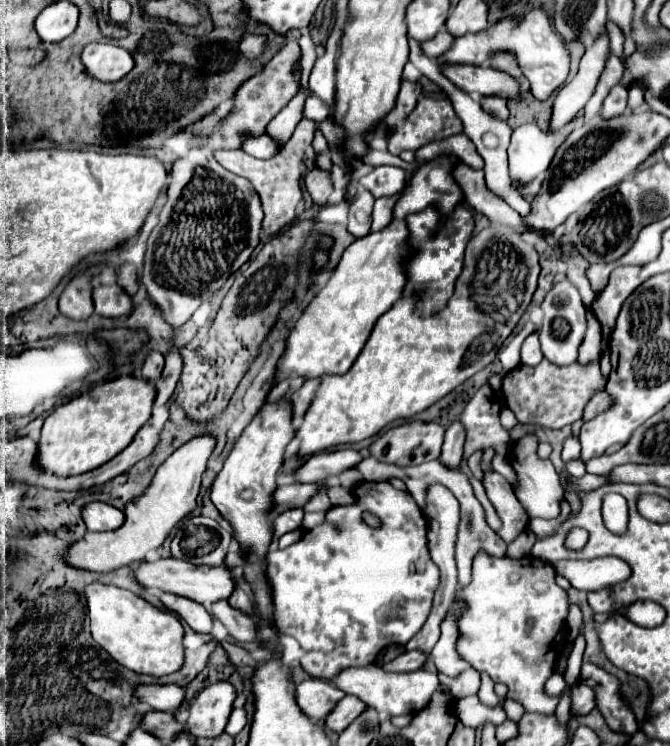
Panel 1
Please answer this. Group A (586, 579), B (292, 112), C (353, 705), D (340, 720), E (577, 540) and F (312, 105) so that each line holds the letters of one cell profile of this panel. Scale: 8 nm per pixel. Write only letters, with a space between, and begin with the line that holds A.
A
B
C D
E
F

